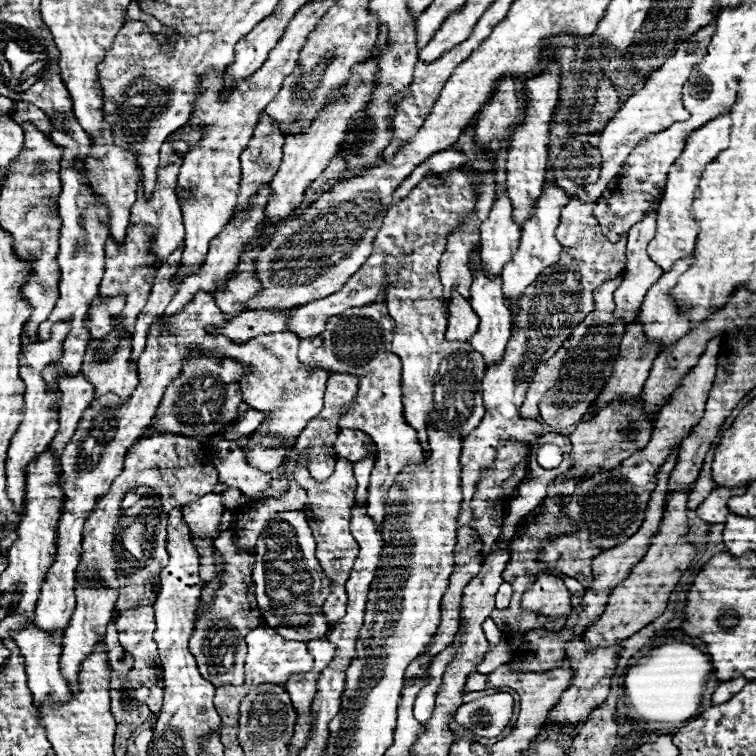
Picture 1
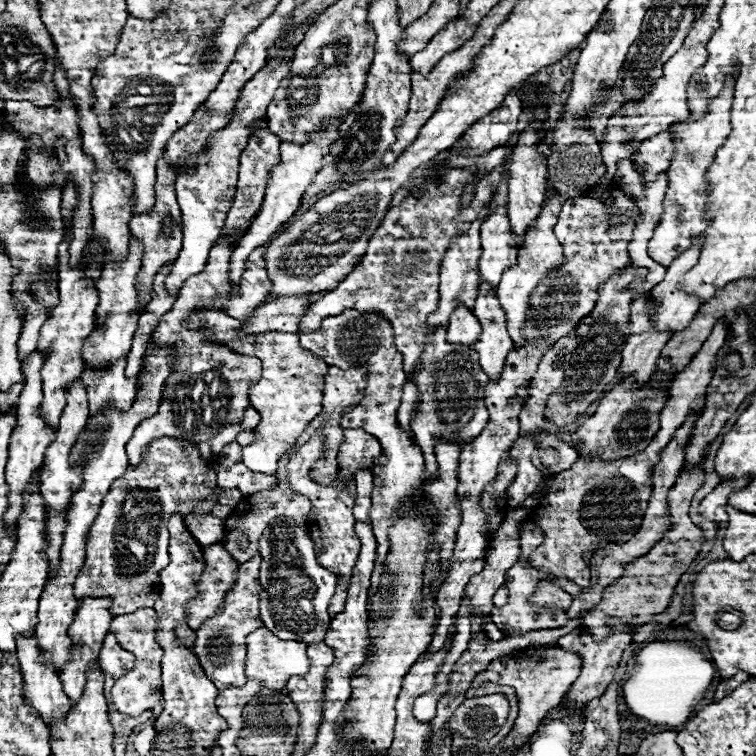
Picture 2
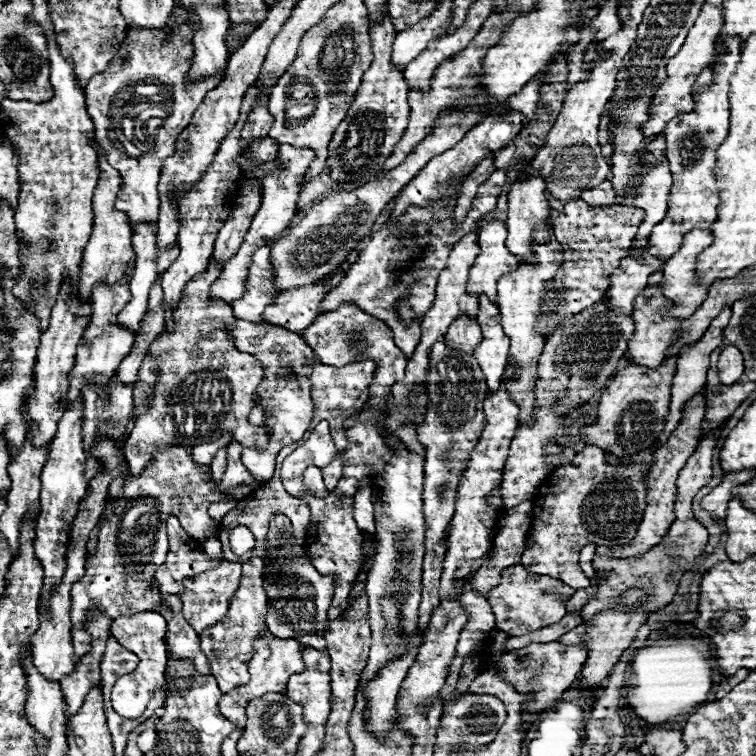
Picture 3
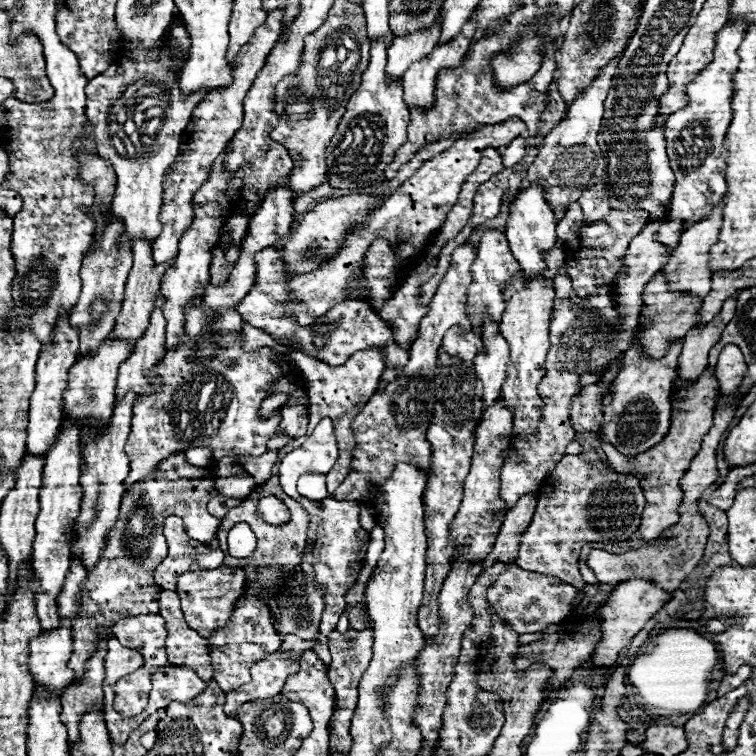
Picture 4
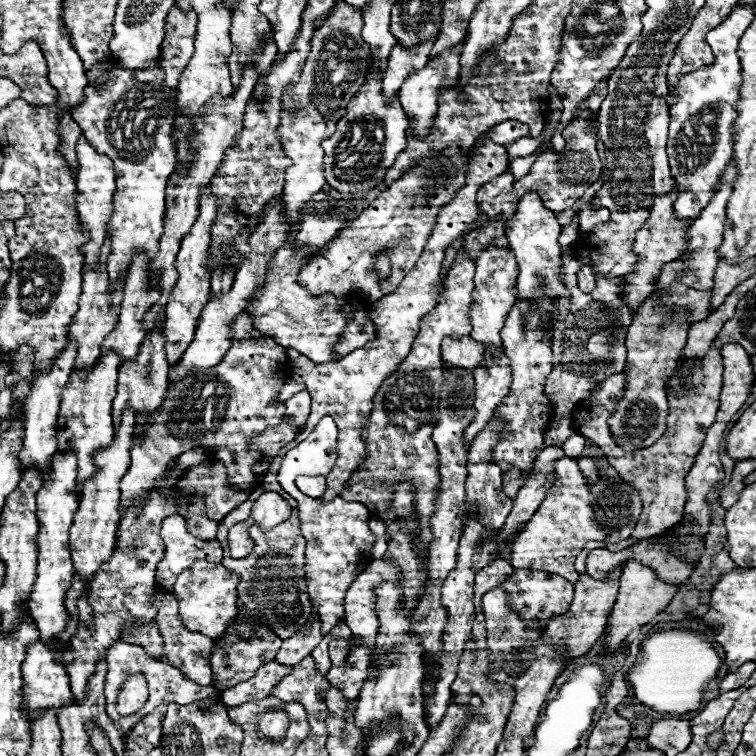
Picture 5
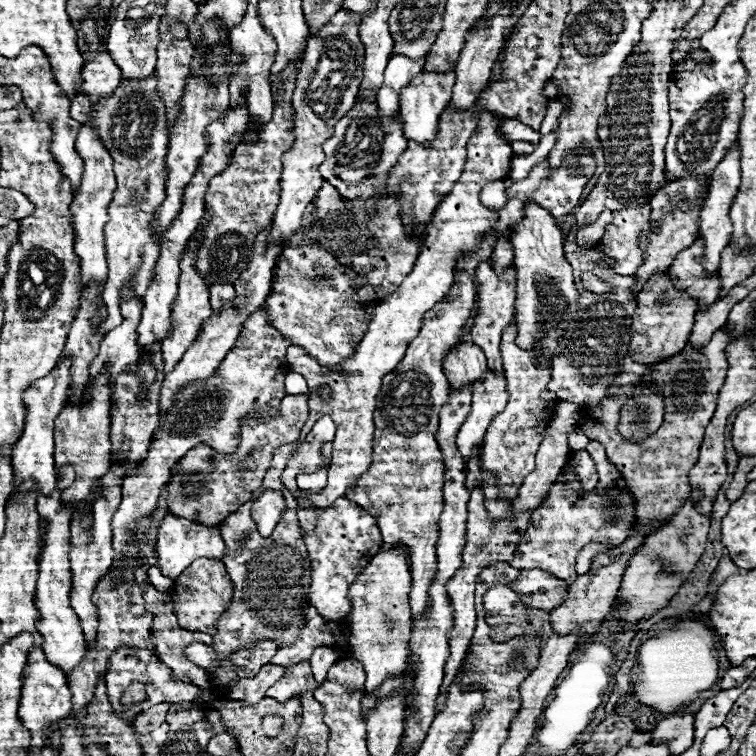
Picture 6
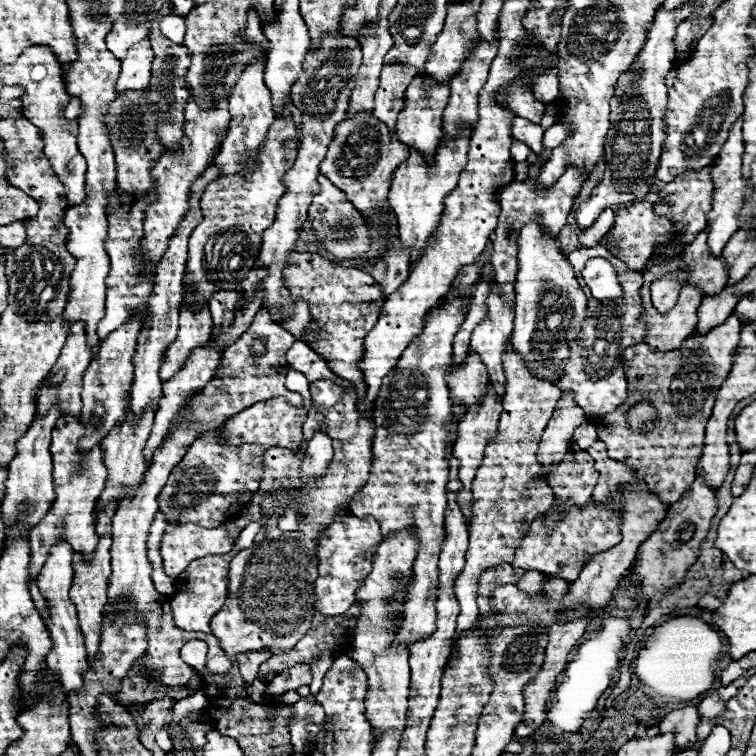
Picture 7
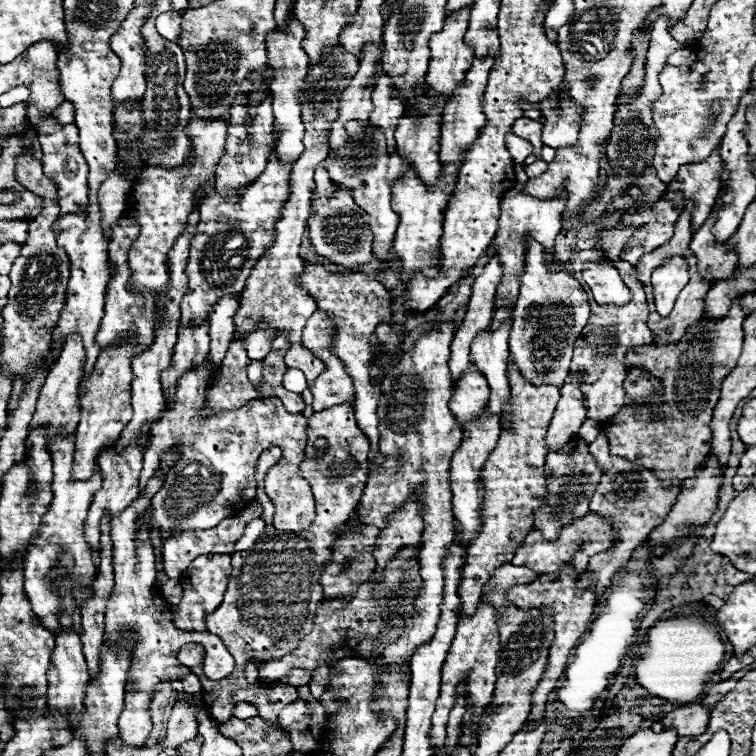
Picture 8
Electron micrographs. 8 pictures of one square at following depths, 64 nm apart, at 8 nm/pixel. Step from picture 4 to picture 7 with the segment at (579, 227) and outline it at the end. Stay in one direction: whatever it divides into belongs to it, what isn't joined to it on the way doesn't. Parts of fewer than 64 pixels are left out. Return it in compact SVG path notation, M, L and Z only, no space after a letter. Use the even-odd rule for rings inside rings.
M638 202L630 208L620 208L616 212L616 222L604 236L606 248L612 256L620 258L628 270L640 270L646 260L652 256L652 246L658 242L666 242L672 232L672 222L668 218L660 218L654 214L650 202Z

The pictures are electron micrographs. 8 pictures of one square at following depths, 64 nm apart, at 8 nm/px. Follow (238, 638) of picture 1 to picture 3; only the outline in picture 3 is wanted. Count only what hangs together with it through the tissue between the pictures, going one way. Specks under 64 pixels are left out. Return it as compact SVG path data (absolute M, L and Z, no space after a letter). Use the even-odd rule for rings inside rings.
M252 556L242 566L244 566L244 570L242 570L240 588L234 592L234 598L230 600L228 616L224 620L220 620L220 624L212 624L212 628L204 628L204 632L200 634L200 648L206 654L206 658L210 660L210 674L216 678L216 682L222 690L232 690L250 680L248 662L253 656L250 646L258 638L258 634L262 630L266 630L264 616L268 612L268 606L264 604L266 594L262 588L264 560L260 556Z

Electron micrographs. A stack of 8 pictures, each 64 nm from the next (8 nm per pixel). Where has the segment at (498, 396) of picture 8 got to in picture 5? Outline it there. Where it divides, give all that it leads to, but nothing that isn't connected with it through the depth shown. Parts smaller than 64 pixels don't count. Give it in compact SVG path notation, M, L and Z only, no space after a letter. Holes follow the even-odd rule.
M492 244L488 246L480 258L476 258L476 278L474 278L474 292L472 292L472 304L470 304L470 322L472 332L470 336L482 344L486 344L494 354L500 346L500 330L504 326L506 314L510 312L514 300L516 300L516 260L508 246Z

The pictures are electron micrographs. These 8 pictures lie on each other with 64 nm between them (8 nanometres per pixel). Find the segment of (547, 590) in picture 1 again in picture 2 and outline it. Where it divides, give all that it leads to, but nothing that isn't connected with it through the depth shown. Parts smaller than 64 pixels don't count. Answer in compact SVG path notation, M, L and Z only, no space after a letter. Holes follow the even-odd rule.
M542 580L536 586L536 594L532 594L532 604L568 610L572 604L572 596L566 590L562 590L558 584L554 584L550 580Z

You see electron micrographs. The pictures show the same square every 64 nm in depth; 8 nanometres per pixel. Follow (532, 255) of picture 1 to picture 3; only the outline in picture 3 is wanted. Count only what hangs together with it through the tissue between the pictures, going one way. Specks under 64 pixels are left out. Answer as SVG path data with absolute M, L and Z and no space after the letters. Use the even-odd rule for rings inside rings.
M550 236L548 244L536 244L532 248L536 252L536 264L520 264L516 270L508 272L508 276L502 276L498 280L498 308L502 314L502 326L506 336L512 340L510 344L510 364L520 370L520 376L516 380L508 380L508 392L512 400L520 406L520 422L532 420L532 408L534 408L534 384L536 384L536 364L544 348L544 338L534 334L536 318L540 314L540 298L544 294L544 288L554 280L556 270L564 262L562 258L562 246L556 242L556 236Z

